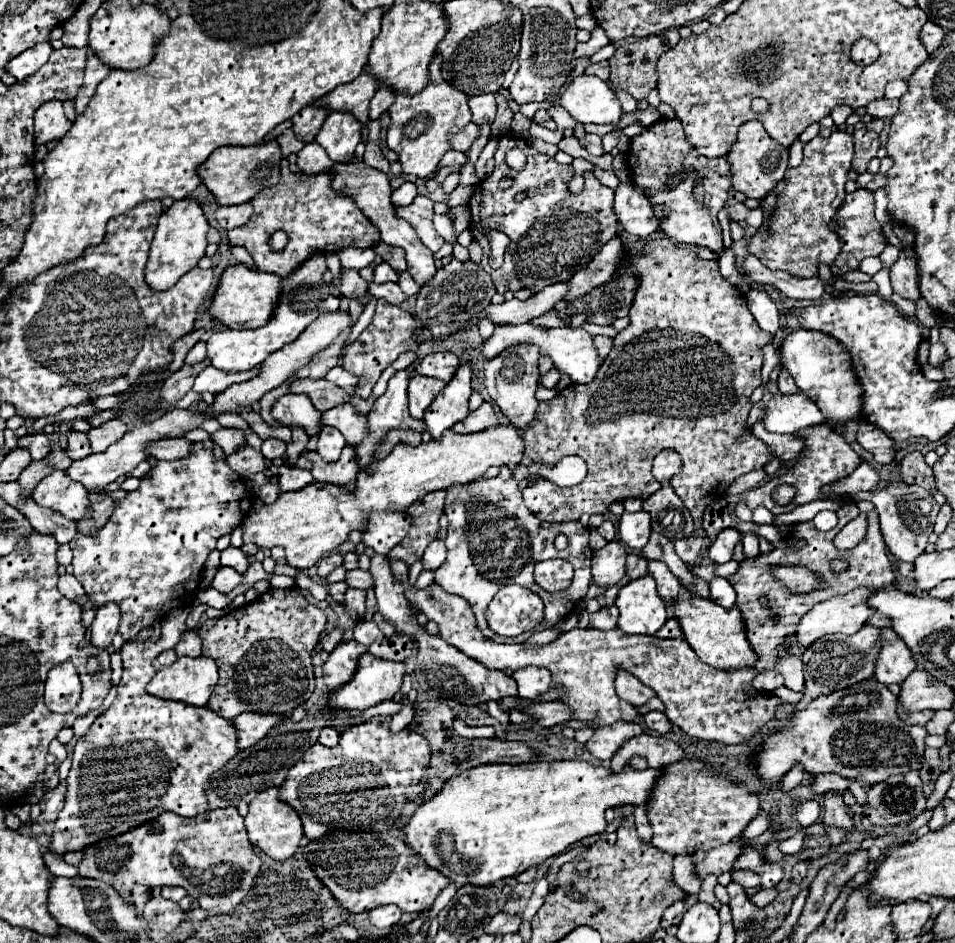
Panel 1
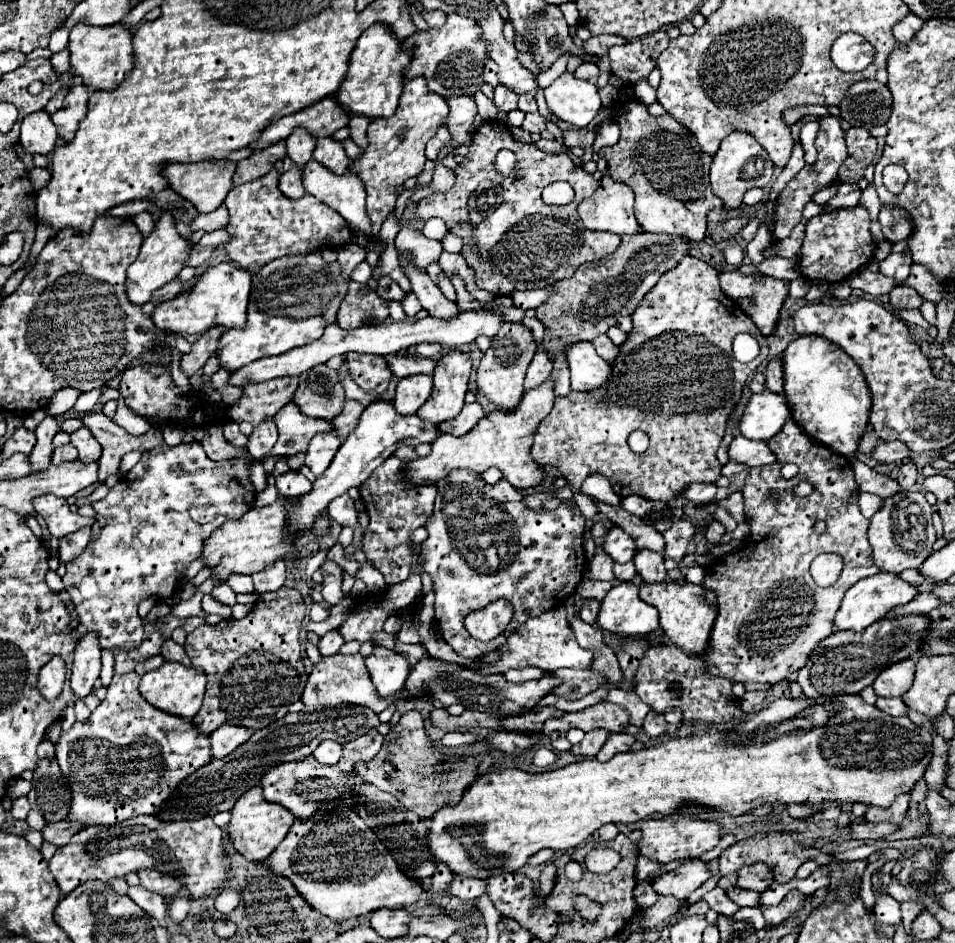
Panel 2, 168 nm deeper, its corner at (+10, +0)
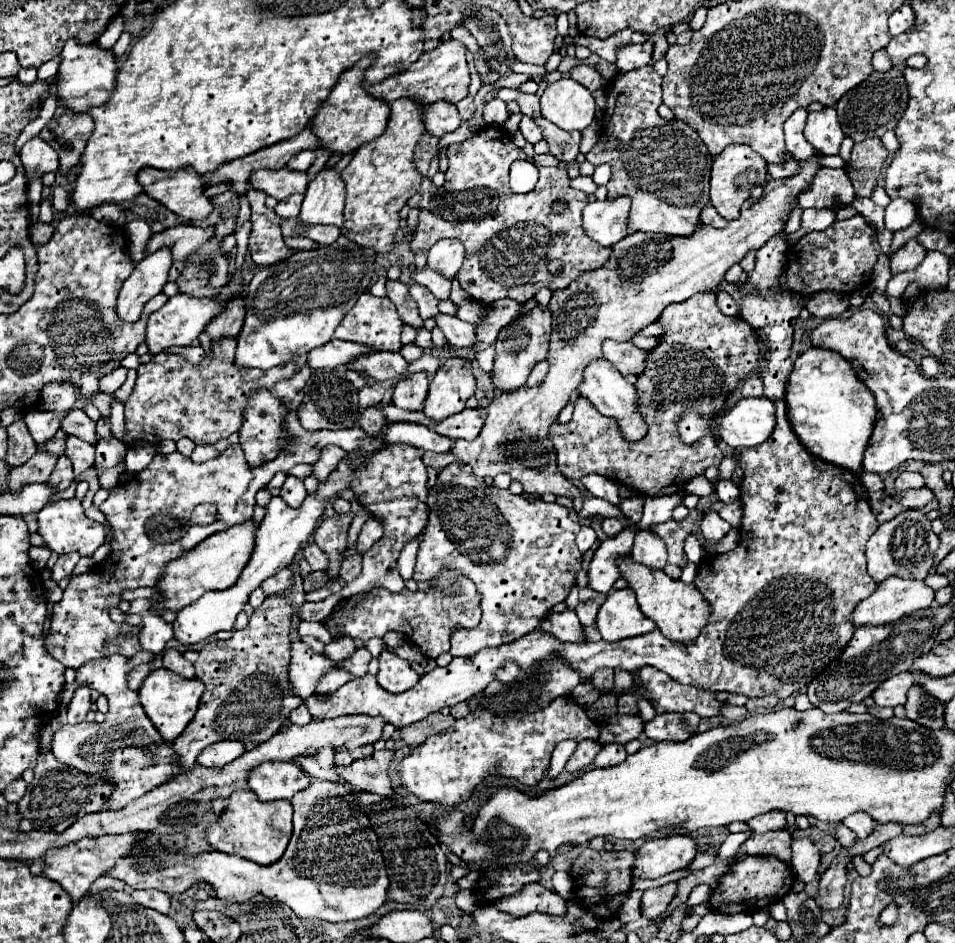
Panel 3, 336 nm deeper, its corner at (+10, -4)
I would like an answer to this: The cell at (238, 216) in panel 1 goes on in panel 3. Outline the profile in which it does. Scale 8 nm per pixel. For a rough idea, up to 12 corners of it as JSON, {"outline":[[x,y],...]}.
{"outline":[[166,228],[152,234],[146,254],[166,246],[186,260],[212,238],[212,228]]}

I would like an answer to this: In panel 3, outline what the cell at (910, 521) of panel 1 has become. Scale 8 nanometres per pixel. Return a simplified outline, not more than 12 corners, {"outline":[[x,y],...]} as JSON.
{"outline":[[920,510],[870,536],[868,574],[924,580],[938,536]]}

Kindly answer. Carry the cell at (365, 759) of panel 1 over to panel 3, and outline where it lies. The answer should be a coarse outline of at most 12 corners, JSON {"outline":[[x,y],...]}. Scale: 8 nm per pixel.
{"outline":[[264,762],[248,774],[262,802],[290,800],[310,778],[294,762]]}

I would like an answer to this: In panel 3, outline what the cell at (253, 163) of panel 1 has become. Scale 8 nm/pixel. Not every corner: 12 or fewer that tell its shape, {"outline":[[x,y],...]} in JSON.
{"outline":[[194,170],[138,172],[142,190],[186,220],[212,202]]}

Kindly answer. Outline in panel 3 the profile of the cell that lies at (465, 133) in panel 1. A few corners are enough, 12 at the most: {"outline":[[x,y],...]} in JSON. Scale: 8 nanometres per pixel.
{"outline":[[420,136],[414,150],[414,166],[426,174],[436,154],[438,138]]}

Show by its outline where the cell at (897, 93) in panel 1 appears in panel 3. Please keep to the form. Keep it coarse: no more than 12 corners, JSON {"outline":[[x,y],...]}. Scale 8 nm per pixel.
{"outline":[[884,48],[874,54],[874,70],[886,72],[892,66]]}

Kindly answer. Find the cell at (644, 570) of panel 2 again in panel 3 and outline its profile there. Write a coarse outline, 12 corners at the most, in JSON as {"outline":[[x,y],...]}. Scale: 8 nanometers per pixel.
{"outline":[[650,530],[636,534],[630,556],[644,566],[662,570],[666,546]]}

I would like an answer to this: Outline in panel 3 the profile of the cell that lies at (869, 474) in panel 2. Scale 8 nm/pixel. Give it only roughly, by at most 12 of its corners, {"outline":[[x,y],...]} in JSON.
{"outline":[[928,486],[894,494],[906,508],[924,508],[934,500]]}

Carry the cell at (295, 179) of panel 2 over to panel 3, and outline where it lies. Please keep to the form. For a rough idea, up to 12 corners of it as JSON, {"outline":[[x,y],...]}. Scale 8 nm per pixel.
{"outline":[[292,194],[274,210],[280,218],[300,214],[304,194]]}

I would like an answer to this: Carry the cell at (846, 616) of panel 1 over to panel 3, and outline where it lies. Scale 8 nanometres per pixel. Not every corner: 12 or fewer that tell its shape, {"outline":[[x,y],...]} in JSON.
{"outline":[[892,576],[862,600],[856,626],[882,626],[930,608],[934,590]]}

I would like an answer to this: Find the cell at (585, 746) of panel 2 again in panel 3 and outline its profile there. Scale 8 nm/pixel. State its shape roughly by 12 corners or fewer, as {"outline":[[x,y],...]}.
{"outline":[[584,740],[566,764],[568,772],[590,766],[602,750],[600,742]]}

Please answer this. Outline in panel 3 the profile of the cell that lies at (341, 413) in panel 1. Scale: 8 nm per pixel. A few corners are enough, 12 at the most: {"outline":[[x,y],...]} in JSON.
{"outline":[[368,408],[358,420],[372,436],[384,430],[388,418],[378,408]]}

